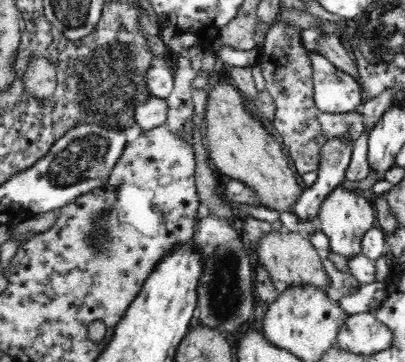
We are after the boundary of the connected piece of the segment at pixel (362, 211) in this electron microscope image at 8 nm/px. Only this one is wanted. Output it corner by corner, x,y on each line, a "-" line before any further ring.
343,183
336,186
319,207
316,219
320,222
322,232
329,237
330,248
345,258
361,254
361,239
374,226
377,226
376,209
372,198
357,194
356,188
350,188

